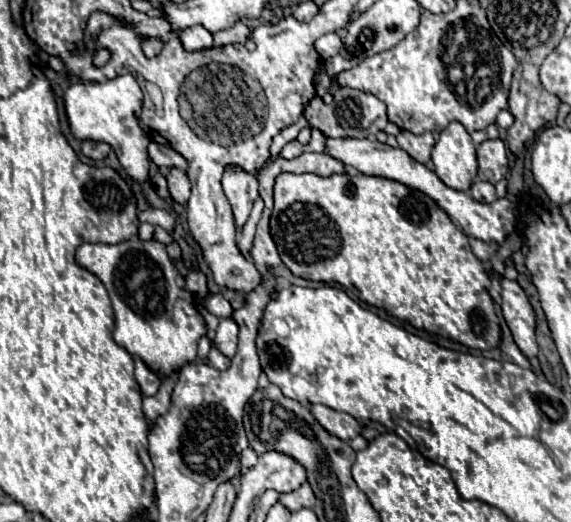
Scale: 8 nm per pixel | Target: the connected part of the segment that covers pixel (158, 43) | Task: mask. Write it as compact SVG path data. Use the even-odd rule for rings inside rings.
M142 38L142 40L140 40L140 44L142 44L142 50L144 50L146 58L156 56L156 54L164 48L162 40L158 40L158 38Z

